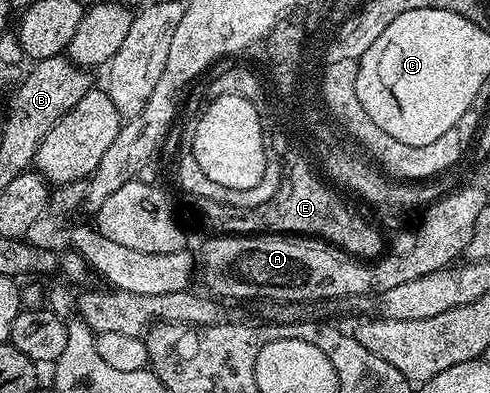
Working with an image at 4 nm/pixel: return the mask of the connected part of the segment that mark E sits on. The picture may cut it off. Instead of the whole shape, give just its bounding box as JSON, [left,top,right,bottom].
[196,158,387,261]

